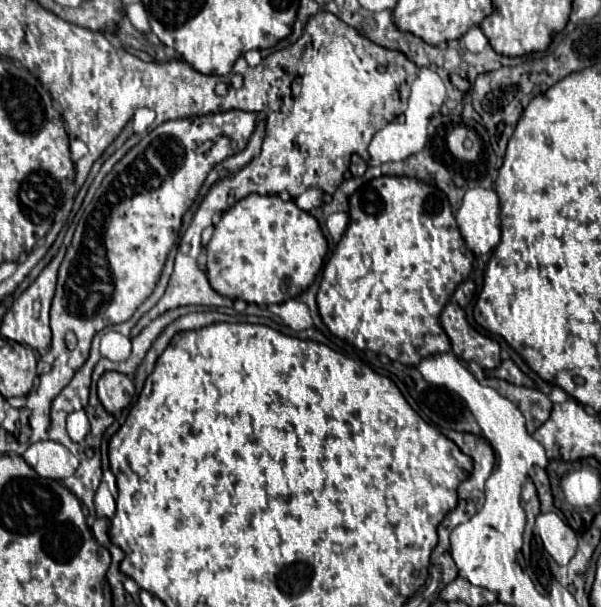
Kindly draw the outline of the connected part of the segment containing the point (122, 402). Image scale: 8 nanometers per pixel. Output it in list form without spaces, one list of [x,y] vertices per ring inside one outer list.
[[[107,371],[99,379],[97,393],[99,393],[103,407],[111,415],[117,415],[133,401],[135,387],[133,387],[133,381],[127,375],[117,373],[117,371]]]

